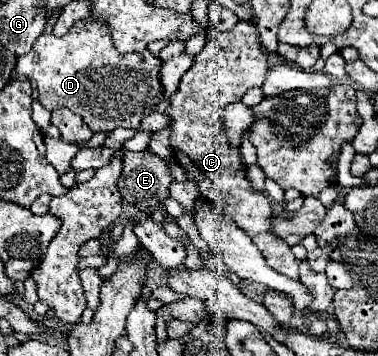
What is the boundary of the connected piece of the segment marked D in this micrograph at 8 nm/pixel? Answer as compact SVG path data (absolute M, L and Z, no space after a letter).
M87 17L73 23L63 37L41 35L33 51L17 59L17 73L33 79L39 91L39 103L45 109L67 107L83 117L91 133L109 133L115 127L139 131L141 119L155 111L163 99L161 65L163 61L149 51L119 53L111 41L107 21Z

